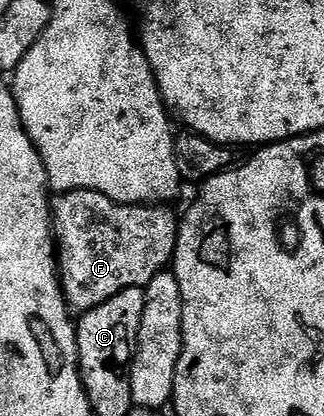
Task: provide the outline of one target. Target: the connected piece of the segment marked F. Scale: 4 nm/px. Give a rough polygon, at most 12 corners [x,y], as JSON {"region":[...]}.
{"region":[[52,201],[61,289],[87,313],[170,267],[178,213]]}

